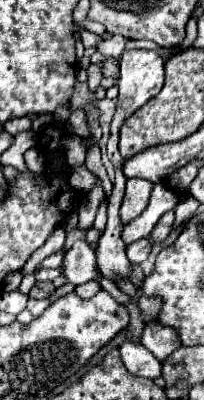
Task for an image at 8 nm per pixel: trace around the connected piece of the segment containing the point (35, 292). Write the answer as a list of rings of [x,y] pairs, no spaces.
[[[38,282],[32,290],[30,290],[30,298],[36,298],[36,300],[44,300],[48,296],[52,296],[56,290],[56,286],[52,282]]]

